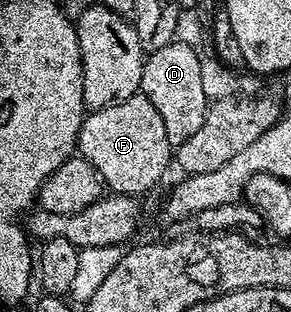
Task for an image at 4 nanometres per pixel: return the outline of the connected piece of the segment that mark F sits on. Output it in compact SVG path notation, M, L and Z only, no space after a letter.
M141 94L116 106L89 113L80 126L76 152L94 167L111 193L135 198L156 187L166 167L172 164L172 145L168 142L164 121L156 106Z

